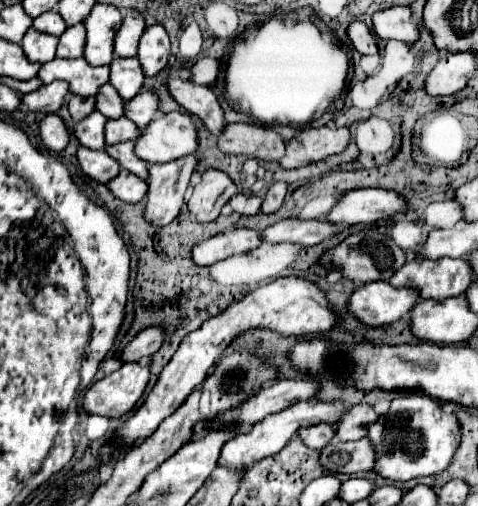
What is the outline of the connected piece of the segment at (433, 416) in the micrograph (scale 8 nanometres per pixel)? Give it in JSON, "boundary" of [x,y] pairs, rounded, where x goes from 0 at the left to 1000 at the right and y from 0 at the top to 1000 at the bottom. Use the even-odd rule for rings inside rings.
{"boundary":[[[856,777],[822,789],[822,804],[789,836],[772,840],[772,868],[789,883],[789,935],[822,951],[914,939],[931,931],[964,879],[964,844],[952,816],[931,816],[897,781]]]}

